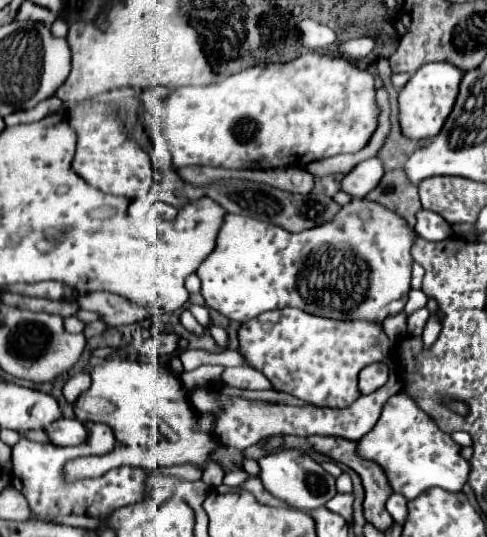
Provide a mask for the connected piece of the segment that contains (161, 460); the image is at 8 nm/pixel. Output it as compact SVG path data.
M106 358L102 364L96 364L90 370L90 378L92 378L92 386L78 396L76 404L74 404L74 414L80 422L102 422L108 424L120 446L106 454L106 456L88 456L88 458L74 458L70 462L66 462L64 466L64 478L68 482L76 482L76 480L84 480L84 478L96 478L102 476L104 472L118 468L118 466L140 466L140 468L162 468L162 466L172 466L172 464L186 464L186 462L194 462L200 468L204 468L206 460L218 462L224 470L230 470L232 466L242 468L242 452L222 446L218 442L218 438L214 438L214 434L200 434L194 430L196 426L196 410L190 410L190 404L186 402L184 394L182 394L182 384L178 378L172 376L170 370L158 366L158 364L150 364L150 362L132 362L132 360L120 360L120 358Z

